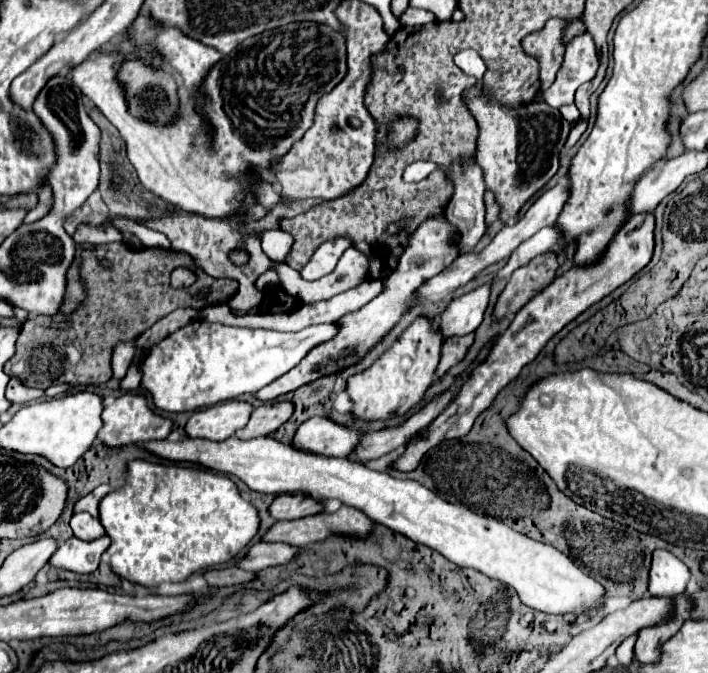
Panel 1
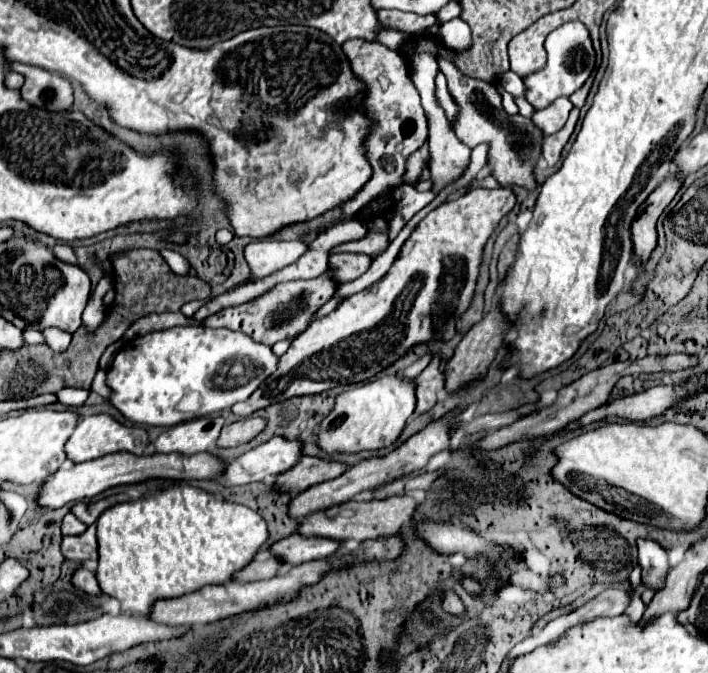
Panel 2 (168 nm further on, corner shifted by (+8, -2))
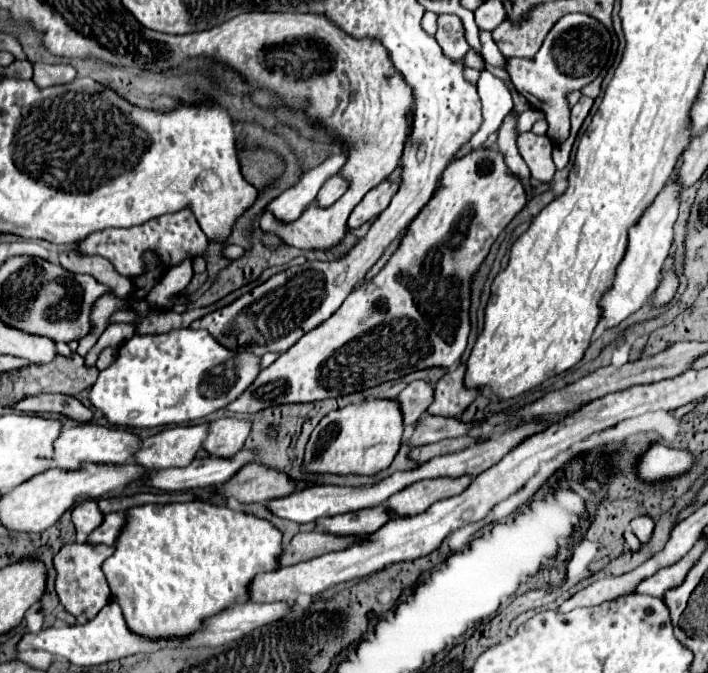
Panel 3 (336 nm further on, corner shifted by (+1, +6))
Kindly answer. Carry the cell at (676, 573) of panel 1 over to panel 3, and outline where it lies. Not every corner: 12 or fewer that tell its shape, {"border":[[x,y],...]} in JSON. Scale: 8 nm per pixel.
{"border":[[636,517],[632,533],[640,543],[648,543],[654,531],[650,517]]}

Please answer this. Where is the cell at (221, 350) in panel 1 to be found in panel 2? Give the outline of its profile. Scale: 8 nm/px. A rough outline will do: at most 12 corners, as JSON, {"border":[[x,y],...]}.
{"border":[[231,329],[125,343],[109,403],[173,427],[245,401],[277,367]]}

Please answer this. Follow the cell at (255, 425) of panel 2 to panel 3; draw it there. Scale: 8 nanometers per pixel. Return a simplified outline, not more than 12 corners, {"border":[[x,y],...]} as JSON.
{"border":[[216,419],[204,449],[232,457],[244,447],[250,419]]}

